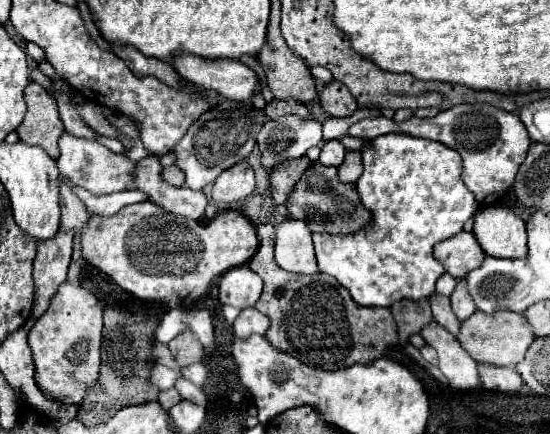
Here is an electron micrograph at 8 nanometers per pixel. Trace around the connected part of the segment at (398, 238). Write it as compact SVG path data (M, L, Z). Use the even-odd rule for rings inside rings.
M387 133L367 141L361 155L365 169L357 181L357 191L375 219L371 221L371 227L355 231L355 235L315 233L313 243L319 271L335 277L363 307L389 307L399 299L429 297L435 291L437 277L443 273L441 263L433 259L433 245L463 231L465 221L479 211L477 199L461 179L463 159L455 149L449 149L439 141L407 133Z

